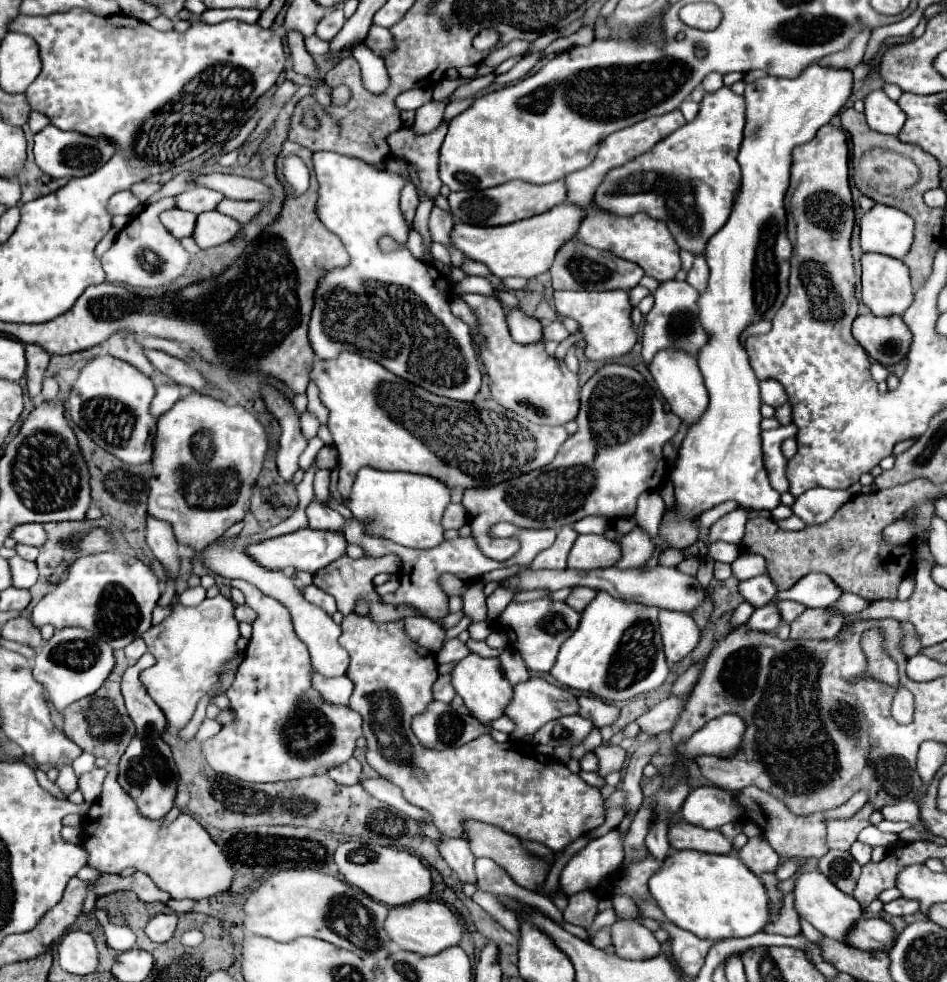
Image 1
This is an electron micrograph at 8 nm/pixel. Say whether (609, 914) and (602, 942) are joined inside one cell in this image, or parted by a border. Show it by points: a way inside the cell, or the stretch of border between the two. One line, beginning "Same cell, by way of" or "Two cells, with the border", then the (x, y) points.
Two cells, with the border (591, 938), (594, 937), (594, 935), (602, 927), (610, 927)

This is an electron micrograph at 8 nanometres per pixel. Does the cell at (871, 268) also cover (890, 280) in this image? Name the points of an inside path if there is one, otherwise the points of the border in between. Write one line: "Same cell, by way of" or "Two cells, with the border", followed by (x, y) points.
Same cell, by way of (877, 281)

